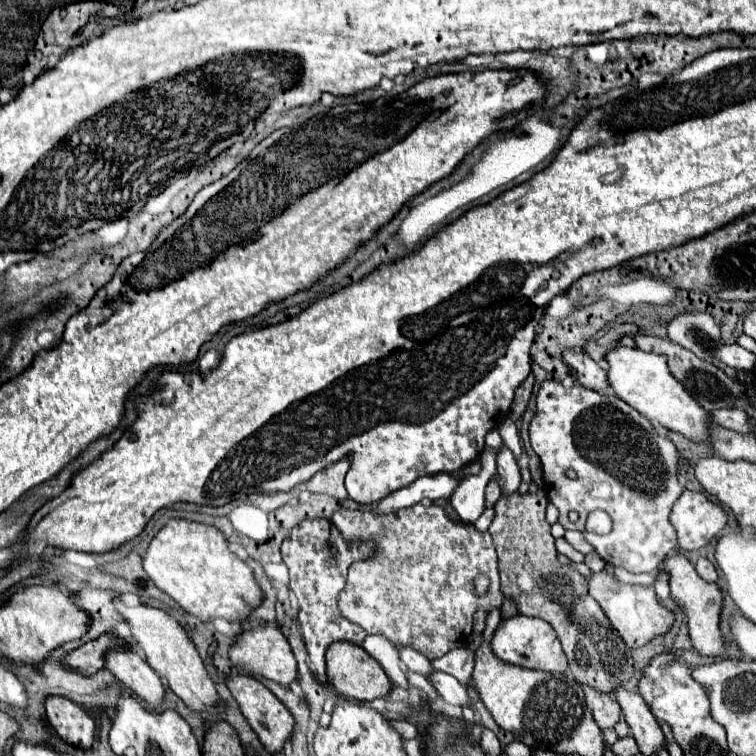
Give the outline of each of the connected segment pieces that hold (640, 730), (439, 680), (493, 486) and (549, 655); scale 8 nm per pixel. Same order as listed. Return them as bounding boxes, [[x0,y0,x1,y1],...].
[[612,685,666,755],[428,671,470,705],[486,481,502,507],[490,615,568,673]]

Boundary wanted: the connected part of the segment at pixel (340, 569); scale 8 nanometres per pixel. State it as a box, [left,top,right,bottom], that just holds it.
[282,519,372,679]

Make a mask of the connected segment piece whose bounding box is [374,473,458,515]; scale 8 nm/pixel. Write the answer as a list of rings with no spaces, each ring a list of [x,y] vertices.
[[[438,473],[438,475],[426,475],[410,483],[408,487],[402,487],[400,491],[394,491],[380,499],[376,503],[374,513],[376,515],[390,515],[394,511],[400,511],[404,507],[412,507],[420,503],[424,497],[428,499],[440,499],[440,497],[450,497],[452,491],[456,489],[458,481],[448,475],[448,473]]]

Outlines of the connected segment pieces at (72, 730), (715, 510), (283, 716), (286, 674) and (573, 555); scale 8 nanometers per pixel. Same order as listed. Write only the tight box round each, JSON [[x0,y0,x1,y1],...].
[[46,695,96,749],[670,491,726,551],[226,675,294,753],[230,623,296,687],[556,539,584,561]]

